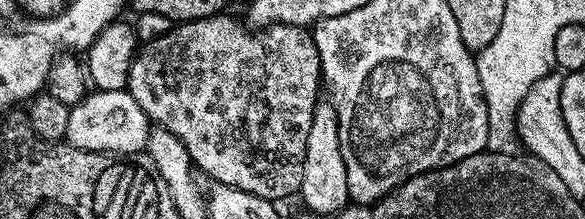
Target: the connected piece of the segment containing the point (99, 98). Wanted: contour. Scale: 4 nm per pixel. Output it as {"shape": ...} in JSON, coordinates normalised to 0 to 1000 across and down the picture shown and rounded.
{"shape":[[[217,411],[152,416],[144,452],[118,489],[116,516],[120,557],[113,571],[113,639],[128,676],[207,712],[239,703],[251,680],[255,539]]]}

